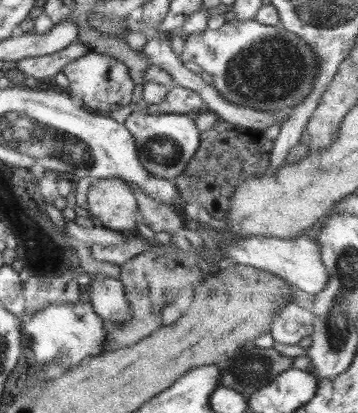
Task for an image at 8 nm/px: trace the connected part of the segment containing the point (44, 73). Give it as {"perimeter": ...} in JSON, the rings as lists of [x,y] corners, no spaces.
{"perimeter":[[[81,42],[70,43],[64,50],[41,56],[16,61],[16,68],[26,77],[32,76],[41,84],[45,84],[50,76],[56,76],[70,61],[76,60],[91,49]]]}

